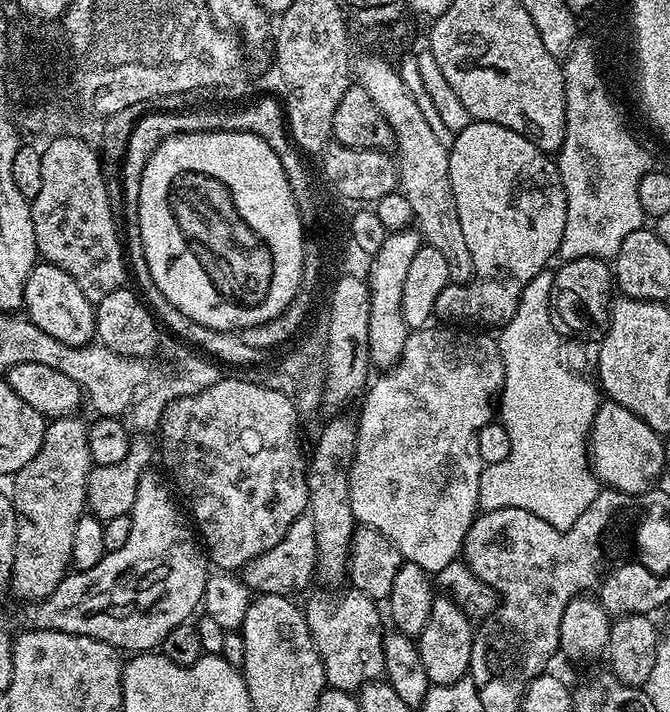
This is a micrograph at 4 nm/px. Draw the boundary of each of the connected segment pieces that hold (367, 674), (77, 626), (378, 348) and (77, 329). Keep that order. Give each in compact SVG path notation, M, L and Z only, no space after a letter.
M348 590L340 601L328 596L312 596L303 610L312 641L322 658L327 687L355 693L364 684L383 677L386 620L377 601L361 592Z
M154 472L145 473L139 480L129 516L130 535L120 551L105 553L103 560L90 570L71 571L46 599L27 601L18 606L20 608L16 618L21 629L50 629L78 634L114 645L120 652L128 650L130 654L139 654L157 649L170 630L185 623L191 617L189 615L196 608L199 609L204 597L205 582L210 575L210 566L187 517L182 516L169 490Z
M419 231L389 232L386 242L378 254L371 257L366 273L369 288L370 324L369 358L380 370L388 370L399 362L400 355L410 333L408 324L402 318L402 286L406 283L406 274L410 271L410 261L422 247Z
M37 262L32 273L26 278L23 311L27 319L38 326L38 330L46 330L50 338L58 338L66 346L78 346L93 343L96 335L96 309L93 301L82 294L82 286L74 282L72 273L47 262Z

